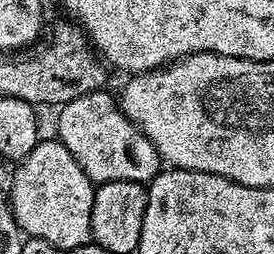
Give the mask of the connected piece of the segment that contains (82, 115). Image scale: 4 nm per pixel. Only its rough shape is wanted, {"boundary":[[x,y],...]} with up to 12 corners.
{"boundary":[[107,90],[62,105],[57,138],[96,185],[146,185],[153,142]]}

